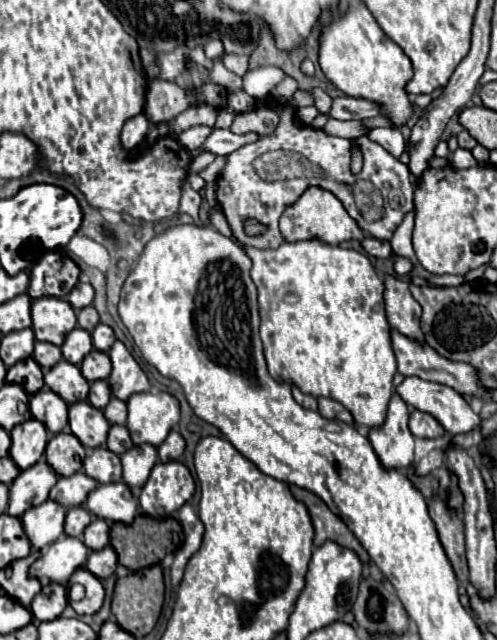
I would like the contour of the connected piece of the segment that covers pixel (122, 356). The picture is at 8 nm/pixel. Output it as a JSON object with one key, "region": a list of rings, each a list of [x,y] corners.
{"region":[[[116,341],[108,355],[112,361],[110,389],[112,389],[114,397],[126,401],[132,393],[150,391],[150,381],[148,381],[146,373],[140,369],[140,365],[130,355],[130,351],[124,347],[122,341]]]}

